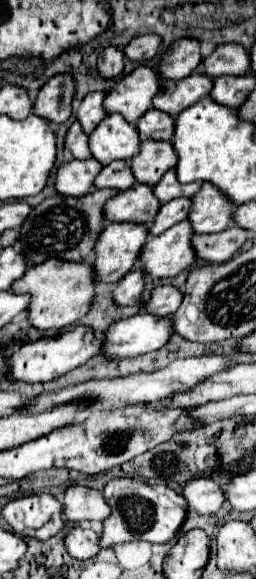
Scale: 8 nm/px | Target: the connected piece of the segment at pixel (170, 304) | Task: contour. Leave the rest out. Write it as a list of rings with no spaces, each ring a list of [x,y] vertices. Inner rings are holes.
[[[161,285],[155,287],[145,301],[145,311],[155,317],[169,317],[177,311],[181,305],[181,291],[173,285]]]

